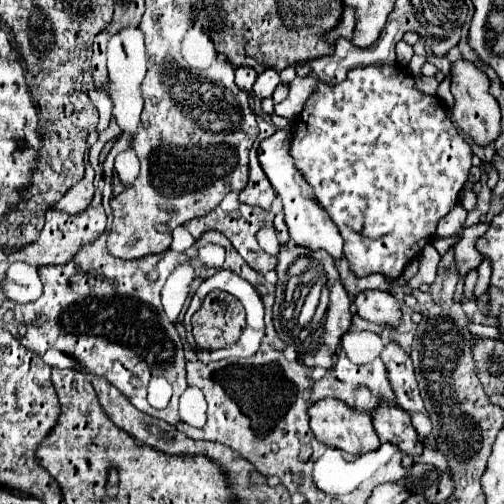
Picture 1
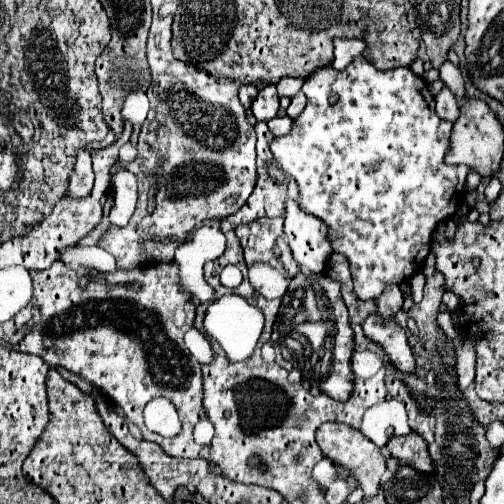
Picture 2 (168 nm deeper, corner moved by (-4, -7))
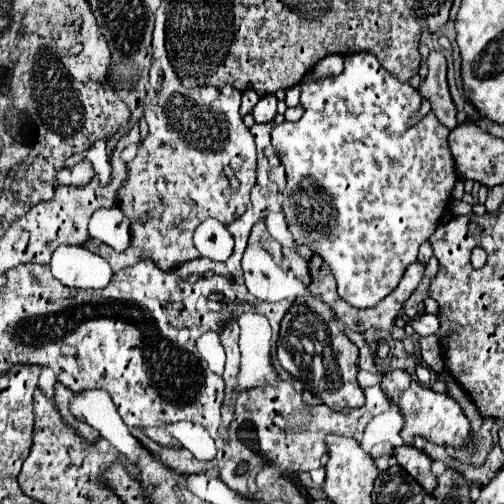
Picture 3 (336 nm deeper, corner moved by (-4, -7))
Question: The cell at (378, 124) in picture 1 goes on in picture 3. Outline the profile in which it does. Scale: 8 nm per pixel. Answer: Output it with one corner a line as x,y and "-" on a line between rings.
359,52
359,54
347,56
345,58
345,70
339,76
323,76
323,78
317,78
317,80
311,80
309,76
305,76
303,82
299,84
299,88
301,88
301,106
305,108
301,120
299,122
277,124
277,126
273,126
273,132
271,132
271,144
273,144
275,152
277,152
277,156
281,158
281,164
285,160
285,170
287,170
287,188
281,194
285,220
287,220
287,226
289,226
291,234
297,236
297,242
311,246
311,250
315,254
319,254
331,266
331,270
335,274
335,280
337,280
339,296
345,302
349,302
351,306
355,306
355,308
369,308
369,306
375,306
389,292
395,290
395,286
399,284
399,280
405,274
405,268
417,260
419,246
429,240
429,236
439,226
439,220
441,220
445,208
451,204
451,192
453,192
455,182
457,182
459,176
457,176
455,160
453,160
451,150
447,146
449,130
447,130
445,124
435,120
433,112
425,114
417,124
409,126
409,118
415,116
419,112
419,108
421,108
419,90
413,88
409,82
395,80
375,60
375,56
371,56
367,52

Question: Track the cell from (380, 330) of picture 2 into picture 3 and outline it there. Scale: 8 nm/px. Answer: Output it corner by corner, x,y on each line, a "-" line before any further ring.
397,370
397,372
387,372
381,380
381,388
387,394
387,398
391,400
391,404
395,404
397,408
401,408
401,414
405,418
401,436
407,438
409,444
413,436
425,436
435,444
441,446
453,446
453,448
471,448
469,440
469,420
465,418
461,406
447,394
435,394
431,388
423,388
417,380
413,380
411,376
407,376
407,372

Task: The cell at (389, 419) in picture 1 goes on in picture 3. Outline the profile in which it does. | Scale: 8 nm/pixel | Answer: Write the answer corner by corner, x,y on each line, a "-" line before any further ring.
403,444
395,448
393,456
427,492
433,492
433,488
437,486
437,478
431,472
431,458
425,454
425,450
419,450
411,444

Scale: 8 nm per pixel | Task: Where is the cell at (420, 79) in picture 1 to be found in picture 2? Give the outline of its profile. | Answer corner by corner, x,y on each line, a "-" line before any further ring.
443,86
443,90
435,96
435,102
437,102
437,114
439,114
439,118
449,120
449,122
455,122
459,118
457,100
455,100
453,92
447,86

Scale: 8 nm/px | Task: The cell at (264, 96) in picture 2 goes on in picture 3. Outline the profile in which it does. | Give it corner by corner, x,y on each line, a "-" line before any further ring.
273,94
263,96
263,98
257,102
257,106
253,108
251,114
253,114
255,122
259,122
259,124
273,122
273,118
275,118
275,114
277,114
277,98
275,98

